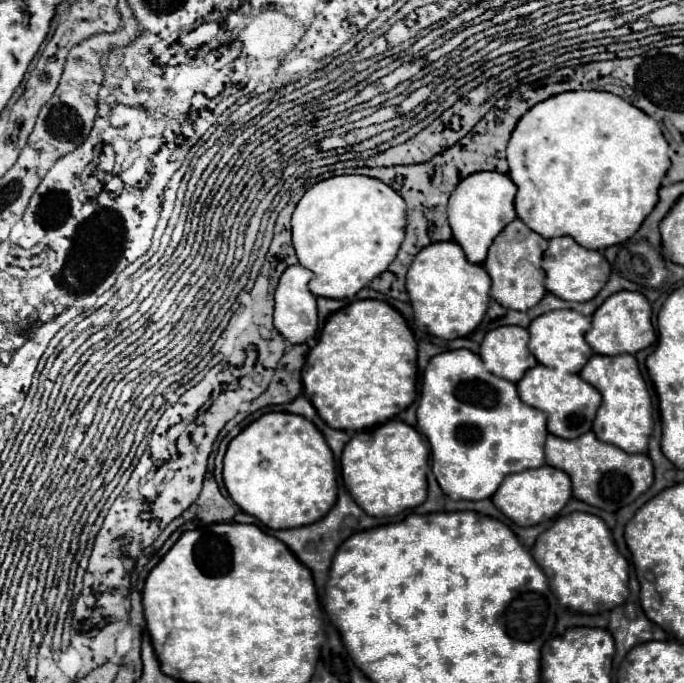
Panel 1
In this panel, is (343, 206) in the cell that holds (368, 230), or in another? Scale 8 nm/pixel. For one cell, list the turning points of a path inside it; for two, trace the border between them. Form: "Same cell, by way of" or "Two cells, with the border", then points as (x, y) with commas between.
Same cell, by way of (363, 209)

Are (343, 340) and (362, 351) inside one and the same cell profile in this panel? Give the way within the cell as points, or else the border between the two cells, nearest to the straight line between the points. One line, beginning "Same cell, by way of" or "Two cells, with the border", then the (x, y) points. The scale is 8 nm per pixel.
Same cell, by way of (356, 345)

